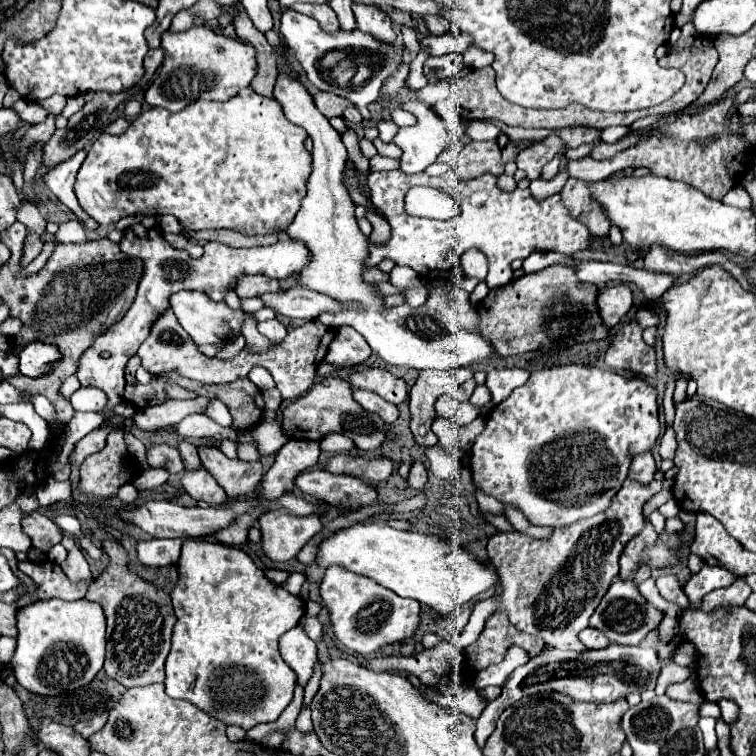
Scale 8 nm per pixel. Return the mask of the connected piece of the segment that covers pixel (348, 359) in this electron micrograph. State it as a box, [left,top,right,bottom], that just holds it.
[324,326,372,368]

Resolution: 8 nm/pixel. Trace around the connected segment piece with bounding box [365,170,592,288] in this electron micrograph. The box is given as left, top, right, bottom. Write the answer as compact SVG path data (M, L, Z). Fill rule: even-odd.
M400 170L370 172L370 176L368 176L368 188L370 188L370 194L372 194L372 204L380 212L384 212L388 224L396 224L396 226L394 226L394 236L385 244L375 245L369 241L369 256L365 261L367 267L377 266L382 260L390 259L394 260L398 266L410 266L420 276L428 276L432 270L436 270L436 272L442 272L442 270L450 272L452 268L458 268L460 256L466 250L470 250L470 248L478 248L488 258L490 288L498 288L498 286L504 286L504 284L508 284L512 280L512 268L510 268L510 264L516 258L522 258L524 260L534 250L556 250L560 254L574 254L578 250L590 248L590 242L592 242L592 236L588 234L588 228L582 222L576 222L564 210L558 194L556 196L550 196L550 198L546 198L542 202L534 200L532 194L530 194L530 190L520 190L518 188L516 192L506 194L506 192L502 192L502 190L496 188L496 176L492 176L492 174L484 174L484 176L478 176L478 178L472 178L472 180L466 182L466 180L460 180L458 176L436 176L436 178L430 178L424 172L414 174L414 176L408 176L408 174L400 172ZM412 186L432 186L432 188L438 188L438 190L446 192L460 206L458 216L454 216L450 220L430 220L430 218L414 218L414 216L408 216L404 212L404 194Z

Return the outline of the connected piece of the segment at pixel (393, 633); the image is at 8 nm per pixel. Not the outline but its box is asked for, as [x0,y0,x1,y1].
[320,566,422,656]

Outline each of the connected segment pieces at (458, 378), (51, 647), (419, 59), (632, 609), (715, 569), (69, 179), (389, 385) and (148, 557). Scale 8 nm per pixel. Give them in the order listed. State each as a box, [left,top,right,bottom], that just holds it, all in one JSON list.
[[410,368,472,446],[10,600,106,696],[408,52,428,90],[590,578,662,646],[684,566,736,610],[44,150,100,230],[348,368,408,404],[136,538,187,566]]

